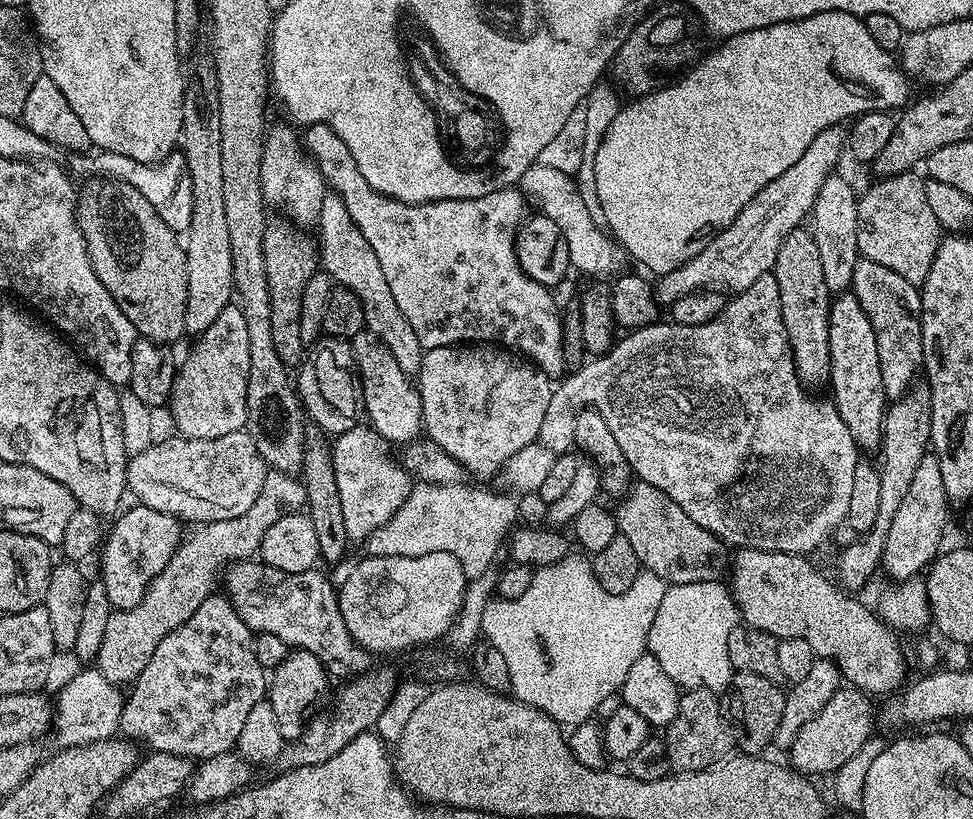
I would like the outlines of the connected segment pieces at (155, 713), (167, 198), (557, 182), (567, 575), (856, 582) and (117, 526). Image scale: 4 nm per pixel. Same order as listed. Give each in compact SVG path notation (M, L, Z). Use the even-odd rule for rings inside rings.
M213 594L178 630L168 634L148 660L146 668L131 685L120 715L119 731L137 743L144 742L157 752L178 754L191 760L205 761L227 755L242 734L246 714L266 696L266 669L254 658L252 629L242 622L231 600L224 594Z
M96 150L91 154L76 154L71 160L71 171L77 177L80 175L80 178L91 178L107 174L113 180L121 180L124 184L134 186L134 190L138 190L138 194L142 194L142 198L146 198L146 202L154 206L158 218L162 218L162 222L166 222L166 226L170 226L172 232L187 233L192 187L183 151L173 151L172 155L165 156L163 160L158 160L154 164L143 164L134 158L126 158L126 154L114 154L103 150Z
M537 162L526 170L518 186L524 195L531 199L533 197L538 202L541 213L553 219L562 230L567 242L568 260L575 271L578 269L586 274L608 274L617 266L619 247L605 229L591 221L591 215L583 204L575 179L571 175Z
M569 554L562 562L535 569L530 586L518 598L491 600L482 614L480 627L483 639L502 654L506 667L510 669L511 695L533 704L561 726L591 721L595 717L592 715L611 696L619 693L626 682L626 674L630 674L630 666L645 655L654 616L669 587L662 578L658 578L658 574L641 570L638 578L634 578L634 586L630 586L626 594L615 596L598 586L591 559L580 556Z
M927 383L913 384L905 396L891 401L887 405L884 414L884 429L880 435L878 449L878 455L884 459L881 464L878 464L882 482L878 519L874 521L874 526L870 526L868 532L856 538L853 544L845 546L844 553L841 554L840 561L836 564L836 572L840 575L841 580L839 583L845 589L856 590L852 588L862 587L881 567L886 546L886 534L890 534L890 522L894 522L894 513L898 511L899 504L907 494L910 482L913 480L918 466L922 463L922 458L929 455L932 443L931 421L932 395Z
M137 503L135 507L128 509L125 507L115 517L117 520L113 522L109 532L107 529L102 547L98 552L98 557L100 556L98 580L104 585L108 601L116 610L131 608L143 596L148 583L157 572L164 569L166 562L174 555L182 539L182 533L180 533L182 524L175 516L150 510L141 503Z

